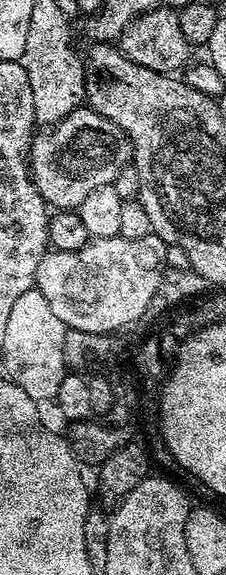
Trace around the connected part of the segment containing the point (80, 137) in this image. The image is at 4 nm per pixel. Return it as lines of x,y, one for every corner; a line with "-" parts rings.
89,107
73,110
56,125
40,132
32,138
28,167
45,202
57,210
79,210
90,191
113,184
119,169
132,161
132,144
123,130

